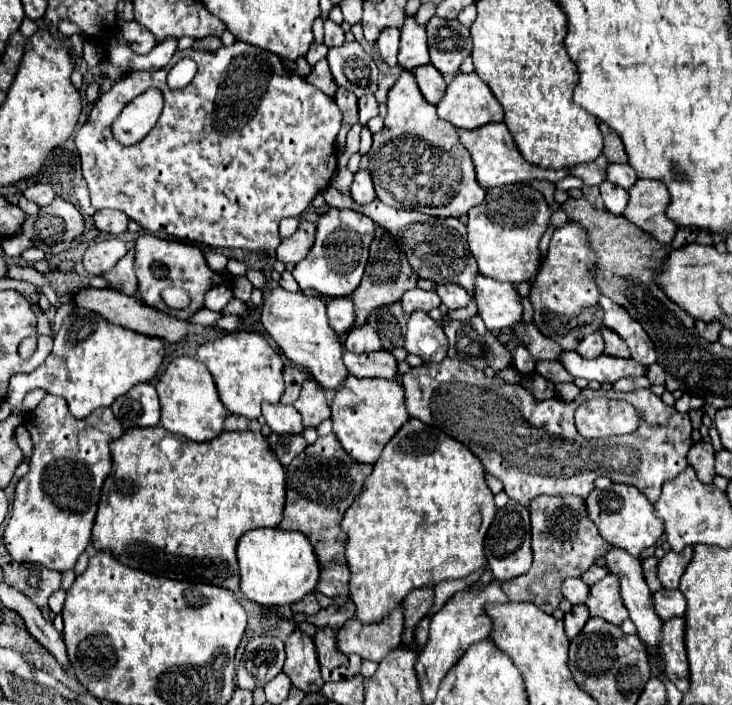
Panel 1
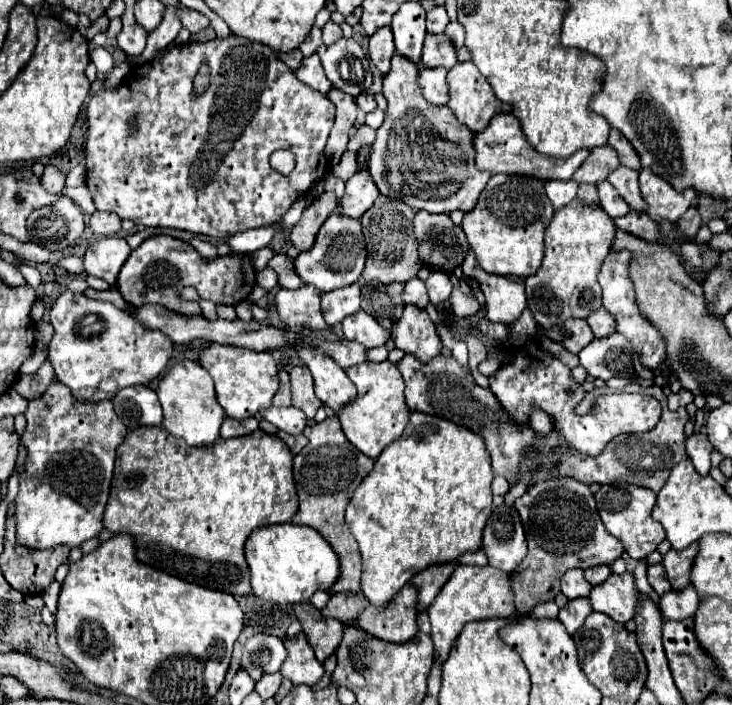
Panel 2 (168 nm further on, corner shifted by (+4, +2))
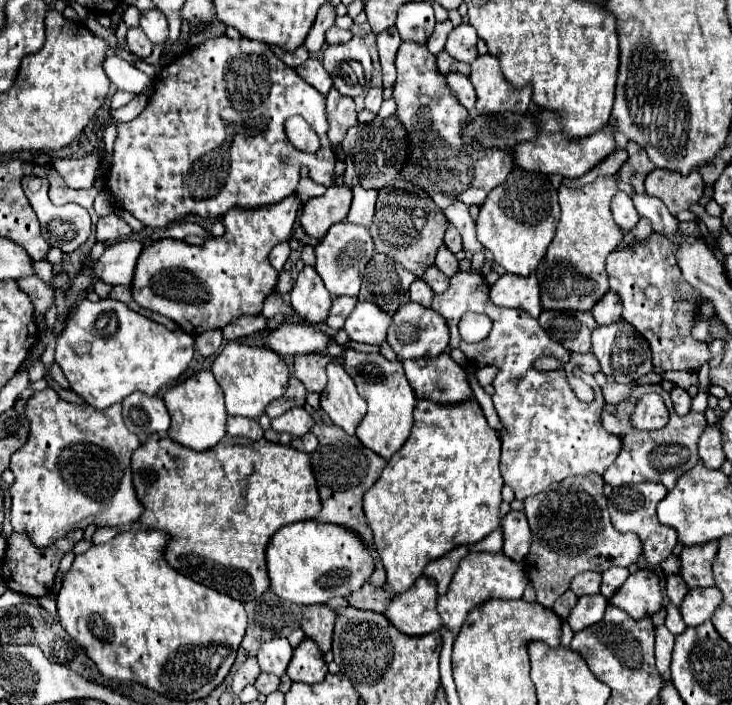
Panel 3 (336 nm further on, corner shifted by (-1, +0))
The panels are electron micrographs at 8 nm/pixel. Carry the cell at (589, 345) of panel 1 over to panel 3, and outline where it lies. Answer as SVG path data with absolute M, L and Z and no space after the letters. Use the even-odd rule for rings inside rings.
M543 311L539 317L539 325L549 333L553 341L561 343L567 351L591 351L591 333L597 327L591 313Z

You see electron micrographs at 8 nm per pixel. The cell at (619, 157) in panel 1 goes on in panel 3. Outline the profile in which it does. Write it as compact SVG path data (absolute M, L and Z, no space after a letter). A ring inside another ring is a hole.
M629 141L627 143L627 153L629 153L629 159L625 161L625 165L621 167L619 171L619 179L623 183L629 183L635 187L637 193L645 193L645 187L643 187L643 181L647 177L647 173L651 173L655 169L655 165L651 163L651 159L647 157L645 149L635 145L635 141Z

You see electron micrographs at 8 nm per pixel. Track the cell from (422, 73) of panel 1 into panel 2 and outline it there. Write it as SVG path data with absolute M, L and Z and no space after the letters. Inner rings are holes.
M422 67L420 71L420 87L422 95L434 103L434 105L446 105L450 95L448 95L448 81L446 81L446 69L436 67L436 69L426 69Z

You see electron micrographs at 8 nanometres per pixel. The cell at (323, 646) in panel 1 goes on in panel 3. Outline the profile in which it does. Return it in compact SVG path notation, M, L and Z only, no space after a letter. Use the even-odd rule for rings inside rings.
M309 605L303 607L303 619L301 629L309 639L313 639L323 653L331 651L331 639L333 639L333 625L335 625L335 613L327 605Z

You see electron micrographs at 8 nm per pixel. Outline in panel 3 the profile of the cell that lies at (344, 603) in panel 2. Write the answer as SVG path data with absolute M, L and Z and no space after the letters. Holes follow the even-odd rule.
M365 583L359 591L351 593L351 597L349 597L347 601L349 601L349 605L355 607L355 609L383 613L391 599L393 599L393 595L387 593L385 589L377 589L377 587L373 587L373 585Z

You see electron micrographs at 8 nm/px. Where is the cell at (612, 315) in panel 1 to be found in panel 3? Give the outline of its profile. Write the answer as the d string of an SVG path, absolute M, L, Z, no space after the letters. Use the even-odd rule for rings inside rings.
M653 233L647 241L643 241L643 245L621 247L607 257L611 289L619 293L623 319L643 333L643 339L647 339L653 353L653 365L661 373L669 369L695 369L709 359L707 343L699 343L691 337L693 297L701 299L701 295L683 281L673 253L675 247L671 241Z

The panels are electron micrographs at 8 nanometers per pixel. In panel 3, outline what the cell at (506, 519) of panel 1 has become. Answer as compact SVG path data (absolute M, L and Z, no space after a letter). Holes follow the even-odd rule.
M509 511L501 519L501 531L503 531L503 555L511 561L521 563L531 547L531 531L529 523L523 511Z

